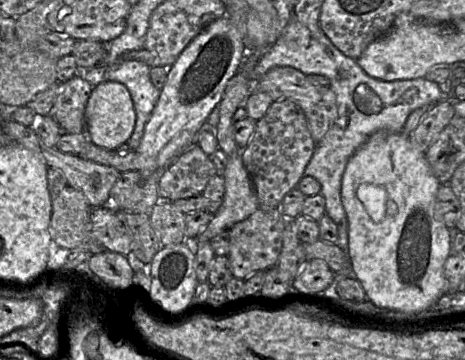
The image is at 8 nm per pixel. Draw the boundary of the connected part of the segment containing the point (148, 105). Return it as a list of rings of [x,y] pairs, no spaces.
[[[145,31],[144,35],[141,35],[140,46],[129,47],[129,49],[126,49],[125,51],[119,50],[118,55],[117,52],[108,52],[108,55],[104,61],[101,61],[98,65],[92,68],[84,70],[82,73],[83,78],[93,87],[104,81],[115,81],[123,84],[128,89],[136,113],[133,133],[126,142],[131,151],[136,151],[140,145],[145,125],[148,122],[153,109],[155,108],[160,95],[160,90],[158,90],[151,82],[150,69],[152,67],[149,67],[147,64],[136,60],[121,60],[121,55],[128,51],[144,49],[146,33],[147,32]]]

